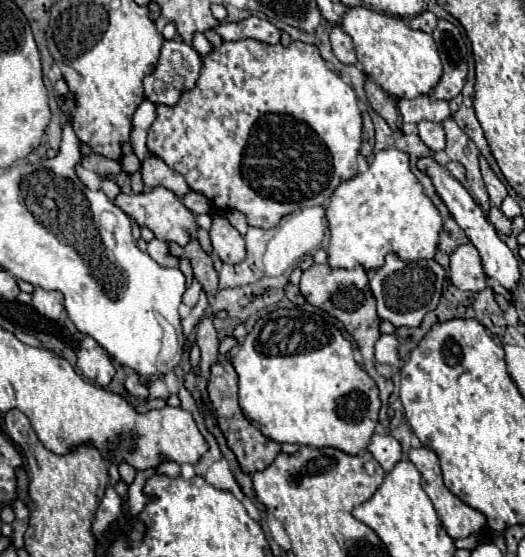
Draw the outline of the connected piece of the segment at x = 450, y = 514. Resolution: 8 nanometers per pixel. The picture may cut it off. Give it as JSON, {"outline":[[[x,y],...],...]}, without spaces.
{"outline":[[[421,447],[421,449],[411,449],[411,451],[407,453],[407,457],[409,457],[409,461],[419,469],[419,473],[421,473],[421,487],[423,487],[423,491],[429,495],[429,499],[433,501],[433,507],[435,507],[435,511],[437,511],[441,523],[445,525],[449,537],[453,537],[453,539],[469,537],[469,535],[473,535],[473,533],[479,533],[479,531],[485,527],[485,523],[487,523],[487,521],[485,521],[485,515],[483,515],[481,511],[469,507],[469,505],[465,505],[459,497],[455,497],[455,495],[445,487],[443,477],[441,477],[441,469],[439,469],[439,463],[437,463],[437,455],[435,455],[431,449],[425,449],[425,447]]]}

